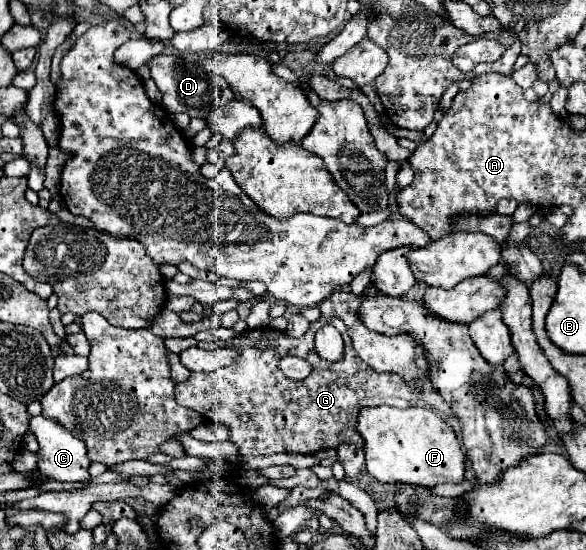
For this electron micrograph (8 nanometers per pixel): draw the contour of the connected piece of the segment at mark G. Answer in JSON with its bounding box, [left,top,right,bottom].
[176,318,420,456]

